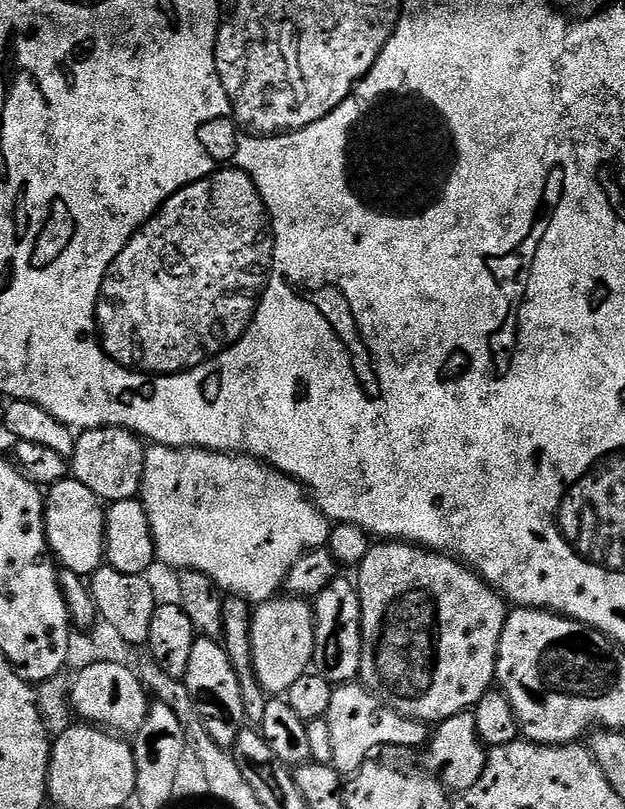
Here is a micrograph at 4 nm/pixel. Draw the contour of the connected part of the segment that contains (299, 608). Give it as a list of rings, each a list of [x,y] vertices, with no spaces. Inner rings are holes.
[[[272,597],[255,607],[251,626],[251,656],[255,676],[265,692],[272,696],[286,694],[311,667],[314,650],[315,611],[301,597]]]

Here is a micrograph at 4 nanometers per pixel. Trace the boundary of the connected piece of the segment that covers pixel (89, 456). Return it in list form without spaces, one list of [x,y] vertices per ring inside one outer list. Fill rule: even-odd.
[[[89,428],[77,435],[70,472],[102,502],[134,500],[140,495],[145,451],[145,441],[127,428]]]

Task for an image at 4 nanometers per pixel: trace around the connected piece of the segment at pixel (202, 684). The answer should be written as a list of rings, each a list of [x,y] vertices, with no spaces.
[[[211,636],[197,638],[190,650],[190,666],[186,666],[182,683],[186,686],[192,701],[196,703],[198,714],[212,741],[219,748],[231,749],[246,721],[242,706],[242,686],[230,662],[230,654],[219,639]]]

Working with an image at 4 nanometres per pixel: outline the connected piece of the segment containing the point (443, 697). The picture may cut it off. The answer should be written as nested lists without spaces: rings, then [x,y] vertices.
[[[407,542],[373,543],[355,569],[354,583],[362,606],[364,639],[359,683],[387,707],[417,722],[439,722],[475,709],[496,678],[498,642],[510,611],[505,597],[455,556]]]

